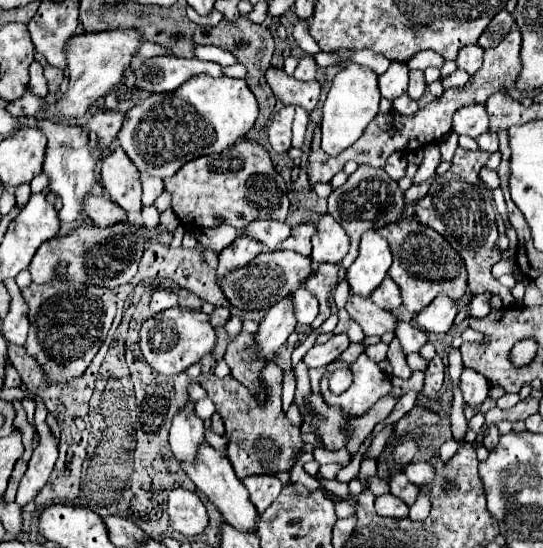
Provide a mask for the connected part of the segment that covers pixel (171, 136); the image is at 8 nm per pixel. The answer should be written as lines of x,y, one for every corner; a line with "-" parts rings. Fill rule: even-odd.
197,75
193,79
187,79
187,83
183,83
175,91
151,95
141,103
137,103
133,109
129,109
125,113
125,123
117,133
117,141
121,143
121,147
131,157
131,161
137,165
139,171
149,171
151,175
165,179
175,175
187,161
201,155
219,153
231,143
235,143
253,127
257,113
259,113
257,99
255,95
251,95
251,89
247,87
245,79
229,79
229,77
213,79
207,75

